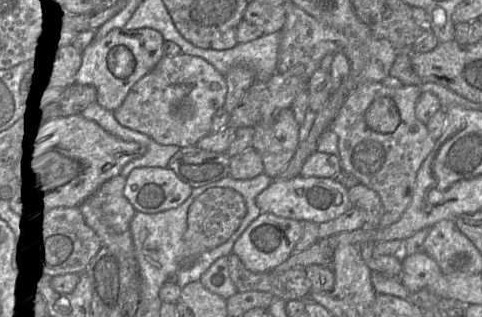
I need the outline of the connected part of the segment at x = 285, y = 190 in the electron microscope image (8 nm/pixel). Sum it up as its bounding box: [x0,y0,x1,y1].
[256,175,352,224]

